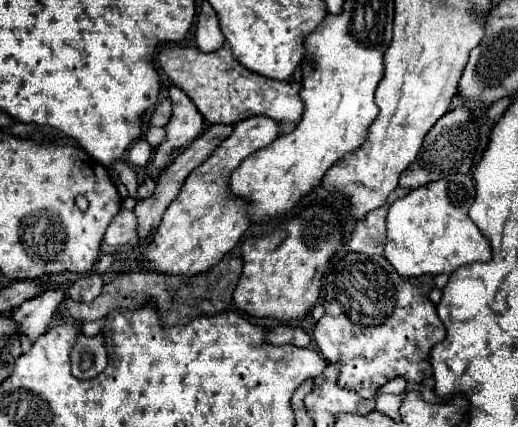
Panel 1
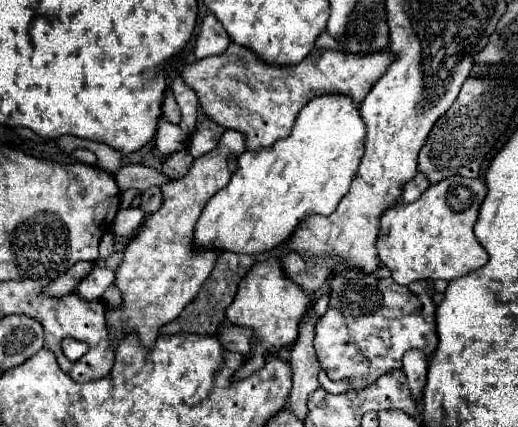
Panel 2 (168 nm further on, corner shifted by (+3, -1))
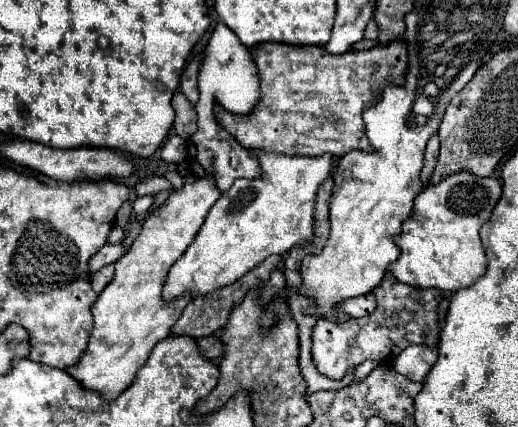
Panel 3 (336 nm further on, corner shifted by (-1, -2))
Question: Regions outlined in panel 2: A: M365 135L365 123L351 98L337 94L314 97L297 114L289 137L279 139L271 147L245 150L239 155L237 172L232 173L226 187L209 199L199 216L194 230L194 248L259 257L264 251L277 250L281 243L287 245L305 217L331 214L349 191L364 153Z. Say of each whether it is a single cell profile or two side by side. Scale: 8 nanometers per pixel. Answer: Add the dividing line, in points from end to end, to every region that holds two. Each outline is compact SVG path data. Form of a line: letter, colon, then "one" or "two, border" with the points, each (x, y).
A: one

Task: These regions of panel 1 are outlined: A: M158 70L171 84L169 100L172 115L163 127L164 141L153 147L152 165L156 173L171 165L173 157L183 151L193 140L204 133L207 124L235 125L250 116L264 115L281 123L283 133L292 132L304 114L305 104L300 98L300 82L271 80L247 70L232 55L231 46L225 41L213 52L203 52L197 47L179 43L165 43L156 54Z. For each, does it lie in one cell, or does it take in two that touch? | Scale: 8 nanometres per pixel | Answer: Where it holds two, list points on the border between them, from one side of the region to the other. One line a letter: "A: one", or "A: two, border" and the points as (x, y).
A: two, border (171, 85), (176, 85), (183, 91), (206, 124)

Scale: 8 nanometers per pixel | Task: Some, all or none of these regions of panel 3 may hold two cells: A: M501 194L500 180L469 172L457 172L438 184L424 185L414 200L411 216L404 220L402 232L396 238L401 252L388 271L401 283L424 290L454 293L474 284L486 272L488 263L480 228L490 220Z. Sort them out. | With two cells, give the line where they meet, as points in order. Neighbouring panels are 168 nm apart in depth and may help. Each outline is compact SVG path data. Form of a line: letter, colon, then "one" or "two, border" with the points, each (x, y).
A: one

